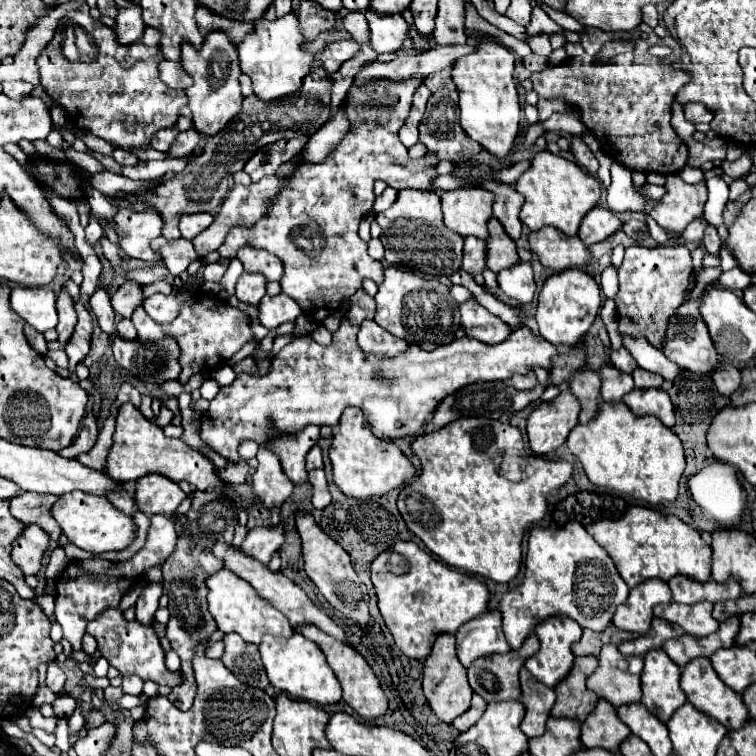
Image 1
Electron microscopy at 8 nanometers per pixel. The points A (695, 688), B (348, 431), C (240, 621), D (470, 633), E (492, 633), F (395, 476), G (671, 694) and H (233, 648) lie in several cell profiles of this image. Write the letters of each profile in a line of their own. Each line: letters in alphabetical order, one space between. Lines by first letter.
A
B F
C
D E
G
H

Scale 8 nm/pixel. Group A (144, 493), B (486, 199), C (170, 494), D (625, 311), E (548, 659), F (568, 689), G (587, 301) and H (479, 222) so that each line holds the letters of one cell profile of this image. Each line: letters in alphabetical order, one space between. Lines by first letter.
A C
B H
D
E
F
G

